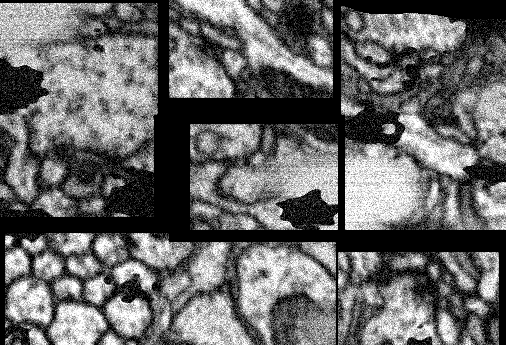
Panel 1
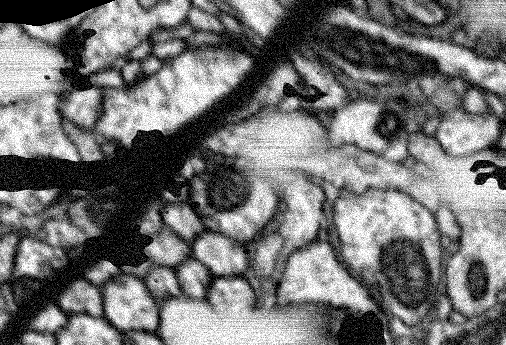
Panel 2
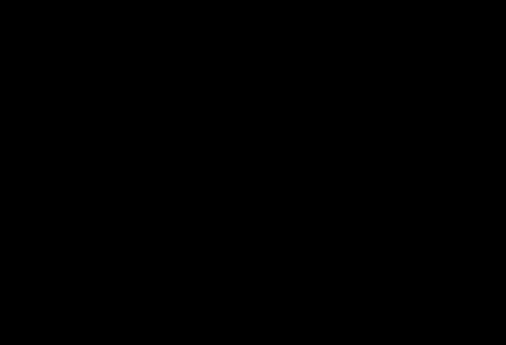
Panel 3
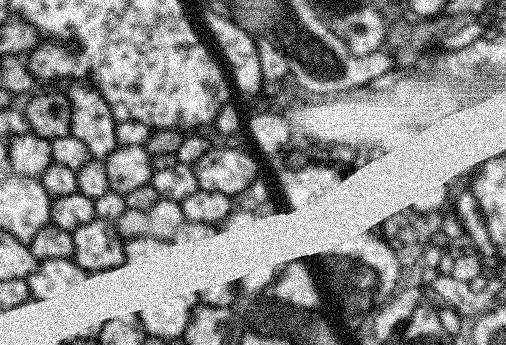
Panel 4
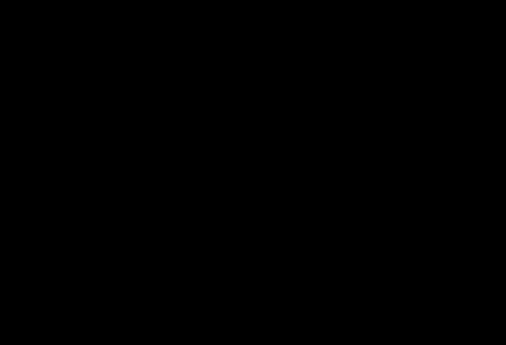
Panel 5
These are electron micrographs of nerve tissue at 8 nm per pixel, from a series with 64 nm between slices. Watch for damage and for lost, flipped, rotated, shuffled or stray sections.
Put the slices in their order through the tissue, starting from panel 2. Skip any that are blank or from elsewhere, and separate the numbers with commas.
2, 1, 4

